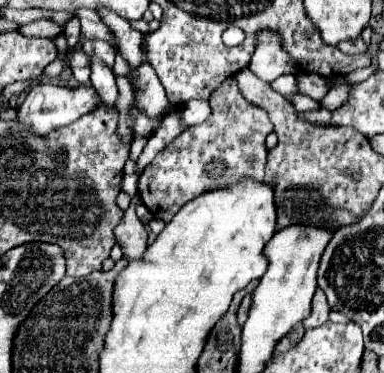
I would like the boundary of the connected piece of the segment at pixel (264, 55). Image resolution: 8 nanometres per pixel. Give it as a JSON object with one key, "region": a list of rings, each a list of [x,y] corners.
{"region":[[[261,33],[257,49],[251,57],[249,69],[263,79],[263,81],[275,81],[283,73],[297,73],[297,63],[281,49],[281,43],[277,41],[275,33]]]}

